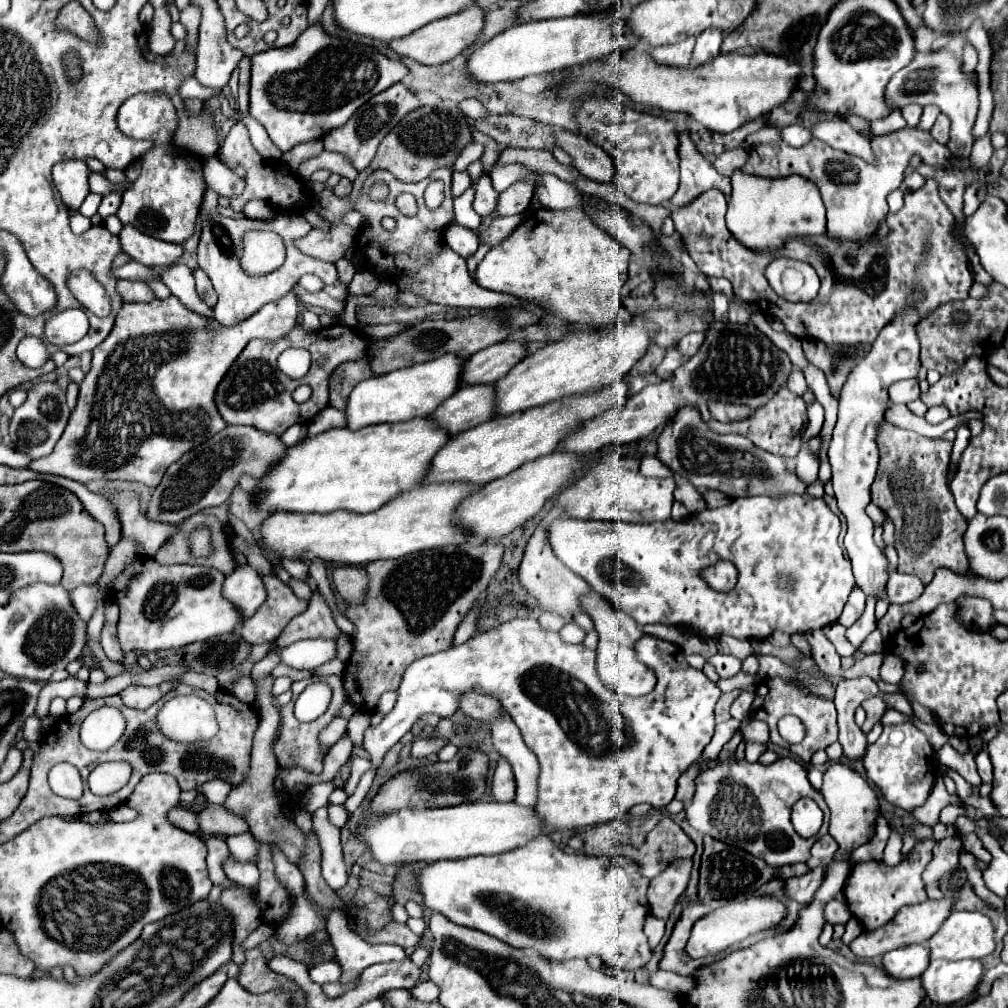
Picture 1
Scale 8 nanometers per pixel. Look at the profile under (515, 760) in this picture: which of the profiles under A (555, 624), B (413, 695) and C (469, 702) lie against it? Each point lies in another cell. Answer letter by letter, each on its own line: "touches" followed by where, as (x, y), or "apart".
A: apart
B: touches (529, 750)
C: touches (497, 717)

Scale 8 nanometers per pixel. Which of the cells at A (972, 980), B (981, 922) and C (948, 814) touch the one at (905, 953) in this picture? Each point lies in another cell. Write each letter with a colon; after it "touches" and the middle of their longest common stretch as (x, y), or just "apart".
A: touches (926, 968)
B: touches (928, 952)
C: apart

